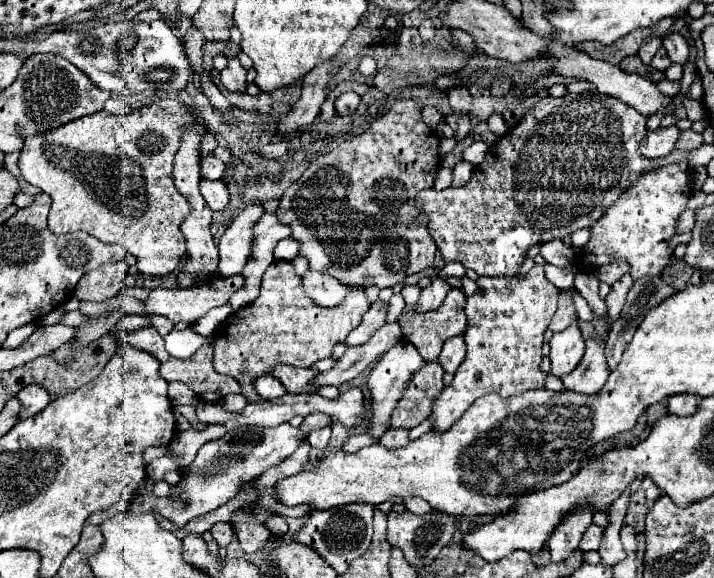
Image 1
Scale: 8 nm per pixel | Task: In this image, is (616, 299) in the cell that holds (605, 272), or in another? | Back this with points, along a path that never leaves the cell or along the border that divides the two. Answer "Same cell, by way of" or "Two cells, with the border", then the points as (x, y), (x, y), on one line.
Two cells, with the border (611, 285), (614, 284), (616, 280), (619, 280), (621, 278), (621, 275), (632, 272)

